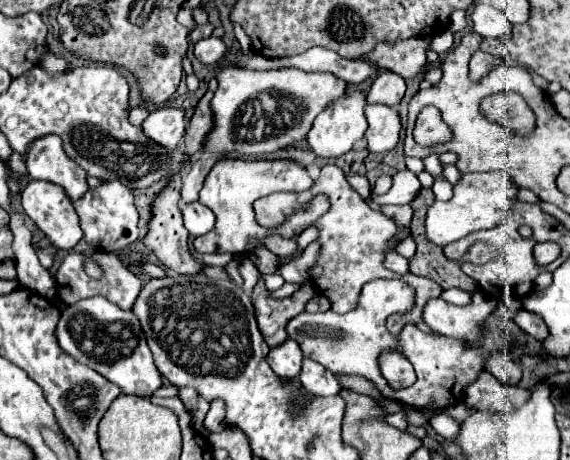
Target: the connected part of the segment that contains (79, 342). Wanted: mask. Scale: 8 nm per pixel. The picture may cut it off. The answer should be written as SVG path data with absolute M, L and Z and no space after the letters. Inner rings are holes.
M89 297L61 311L57 339L65 353L105 375L111 383L119 385L123 393L151 397L161 387L161 373L153 363L137 317L131 311L119 309L111 301L105 301L105 297Z

